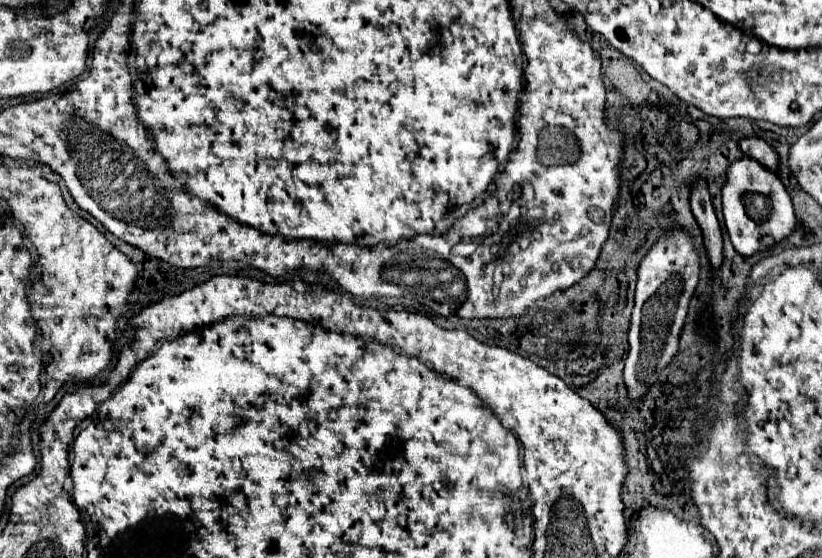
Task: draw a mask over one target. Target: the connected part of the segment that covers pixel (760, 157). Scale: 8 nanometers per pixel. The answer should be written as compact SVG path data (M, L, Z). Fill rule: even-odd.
M749 136L749 138L741 138L739 140L739 148L745 156L761 162L763 166L767 166L769 170L775 172L775 166L777 166L777 154L775 150L761 138L755 138L755 136Z

